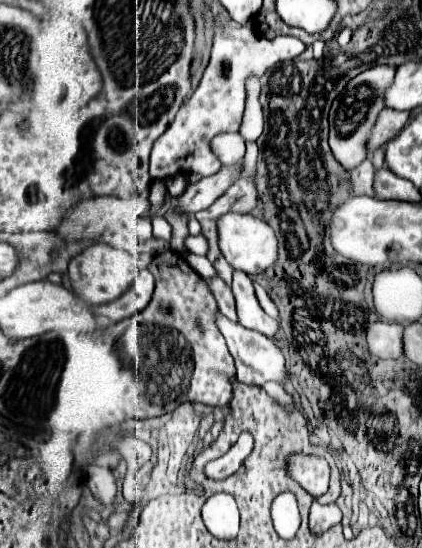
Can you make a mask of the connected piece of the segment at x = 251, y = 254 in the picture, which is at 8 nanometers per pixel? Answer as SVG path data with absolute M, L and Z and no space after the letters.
M228 213L220 217L220 223L216 223L216 227L220 253L230 263L232 269L240 269L248 275L258 275L276 263L276 235L272 227L262 219L256 219L250 213L248 215Z

